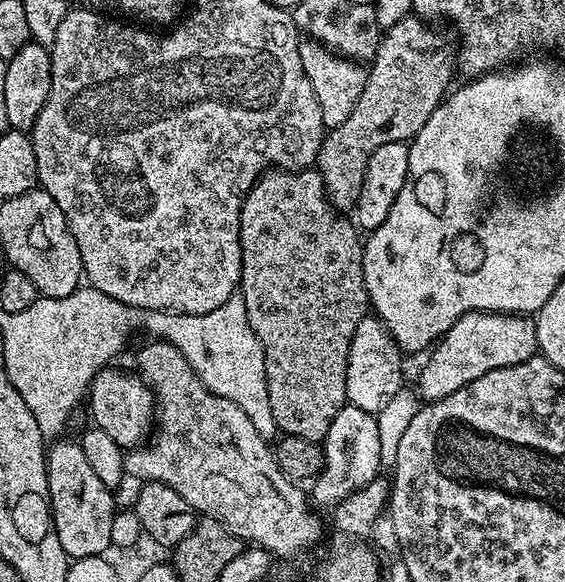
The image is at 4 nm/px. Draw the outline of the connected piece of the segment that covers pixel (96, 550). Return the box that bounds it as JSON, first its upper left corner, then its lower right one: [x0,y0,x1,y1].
[47,442,118,560]

